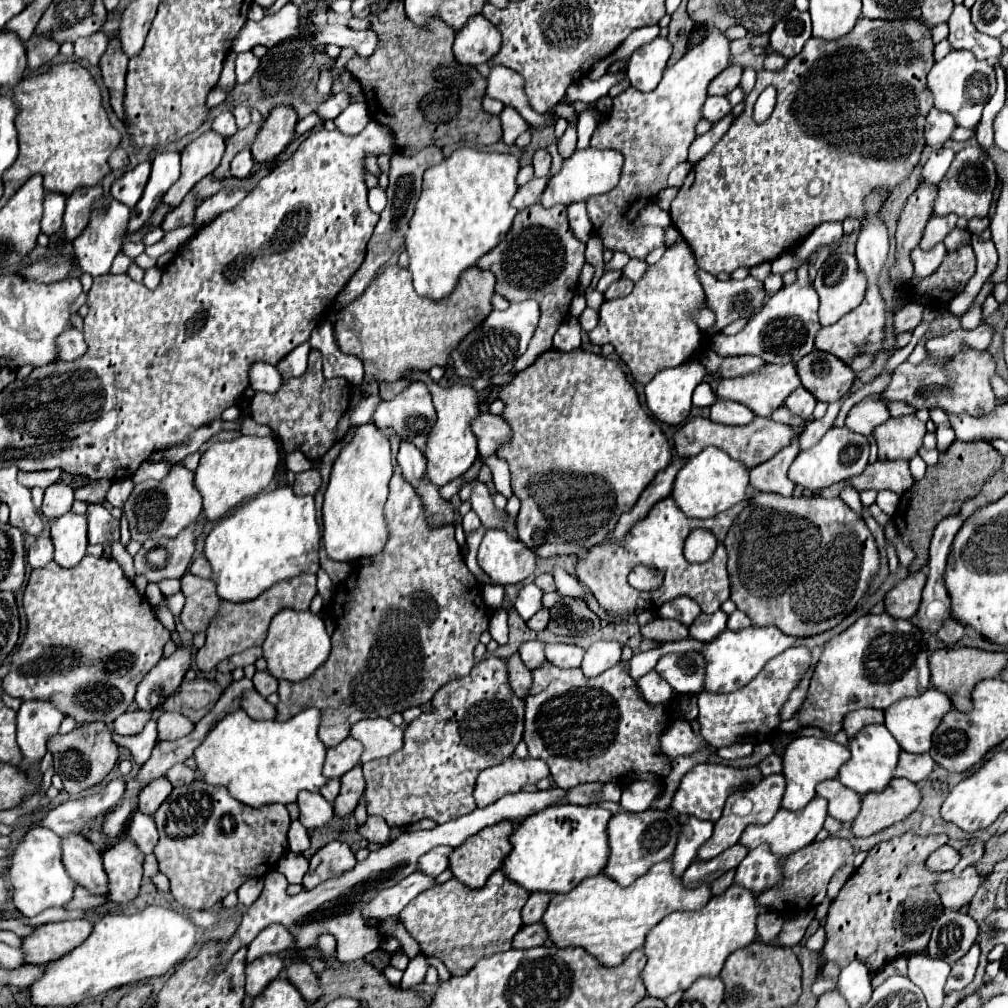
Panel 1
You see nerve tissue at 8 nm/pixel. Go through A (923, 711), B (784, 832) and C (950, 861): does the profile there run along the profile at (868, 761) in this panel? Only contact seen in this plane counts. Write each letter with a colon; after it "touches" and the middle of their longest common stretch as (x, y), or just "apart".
A: touches (892, 735)
B: apart
C: apart

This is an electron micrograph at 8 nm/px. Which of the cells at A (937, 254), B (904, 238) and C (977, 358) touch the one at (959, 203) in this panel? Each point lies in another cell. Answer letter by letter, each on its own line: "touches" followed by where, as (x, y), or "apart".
A: apart
B: touches (935, 198)
C: apart

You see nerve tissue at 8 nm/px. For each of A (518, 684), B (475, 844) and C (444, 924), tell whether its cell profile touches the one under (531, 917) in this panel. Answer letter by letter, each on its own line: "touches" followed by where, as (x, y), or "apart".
A: apart
B: apart
C: touches (522, 909)

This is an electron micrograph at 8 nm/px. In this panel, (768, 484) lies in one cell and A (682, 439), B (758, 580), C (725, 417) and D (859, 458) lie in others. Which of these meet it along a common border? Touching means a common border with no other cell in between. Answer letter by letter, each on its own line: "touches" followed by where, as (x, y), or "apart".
A: touches (775, 454)
B: touches (775, 493)
C: apart
D: touches (788, 471)

